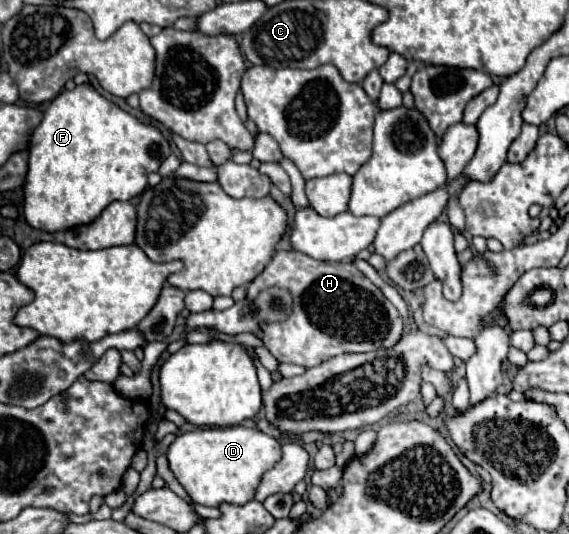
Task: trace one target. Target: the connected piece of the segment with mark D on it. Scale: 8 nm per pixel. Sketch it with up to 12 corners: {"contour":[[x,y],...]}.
{"contour":[[255,428],[177,434],[169,468],[203,506],[253,500],[281,458]]}

